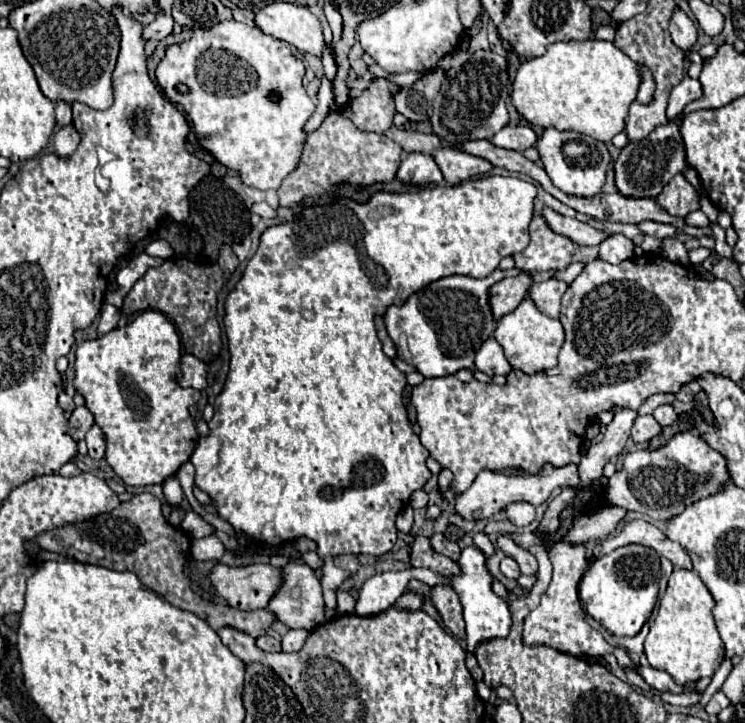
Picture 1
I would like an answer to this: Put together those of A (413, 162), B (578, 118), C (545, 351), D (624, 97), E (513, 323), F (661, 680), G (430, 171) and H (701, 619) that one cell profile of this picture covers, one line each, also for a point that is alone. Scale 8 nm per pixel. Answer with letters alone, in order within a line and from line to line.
A G
B D
C E
F
H

